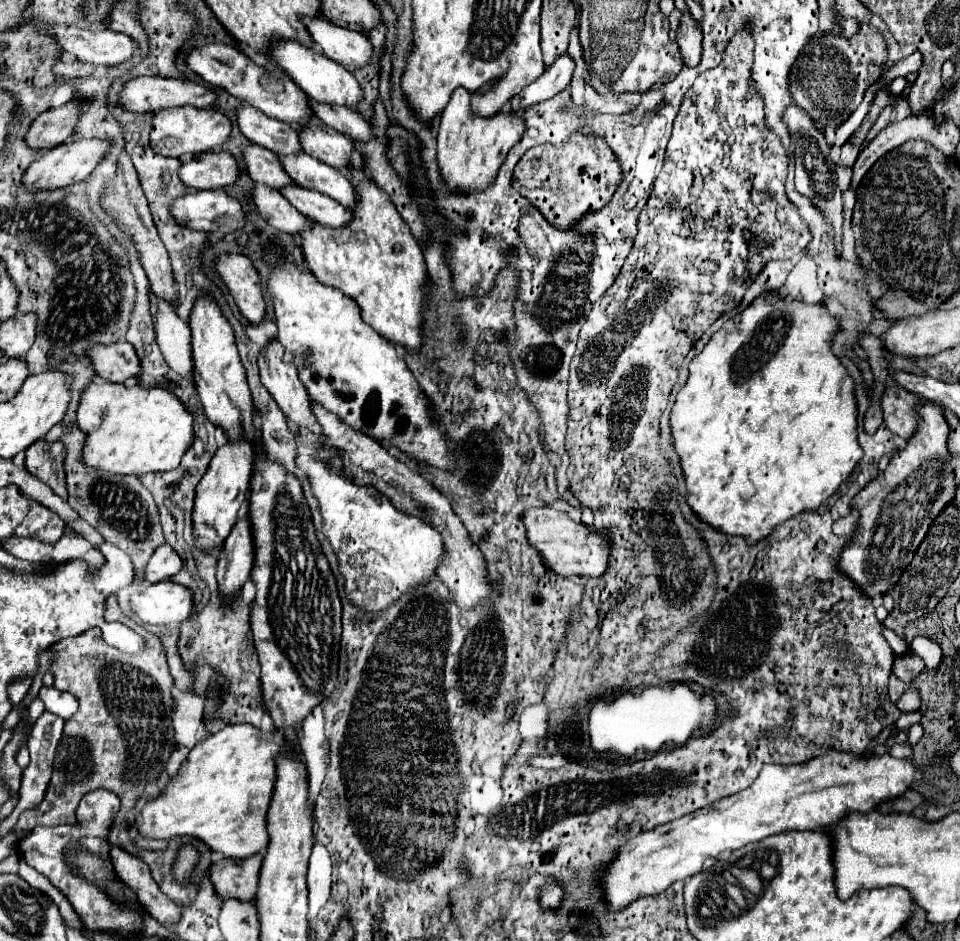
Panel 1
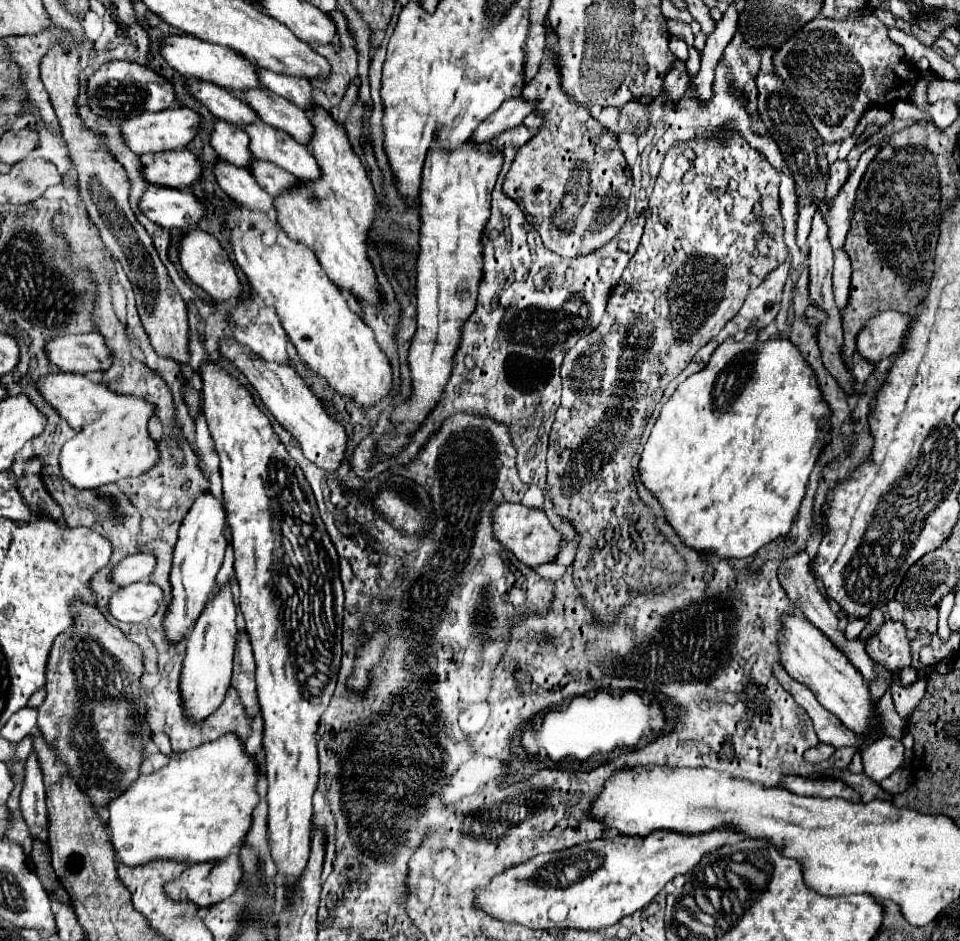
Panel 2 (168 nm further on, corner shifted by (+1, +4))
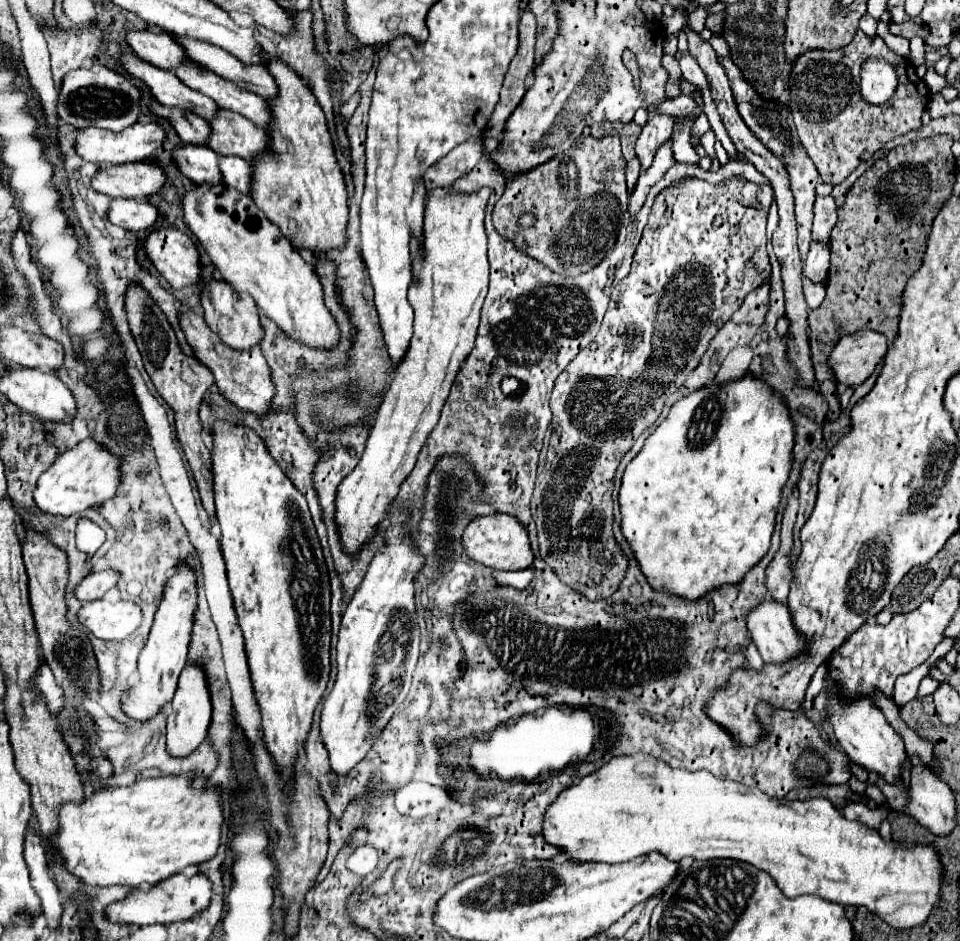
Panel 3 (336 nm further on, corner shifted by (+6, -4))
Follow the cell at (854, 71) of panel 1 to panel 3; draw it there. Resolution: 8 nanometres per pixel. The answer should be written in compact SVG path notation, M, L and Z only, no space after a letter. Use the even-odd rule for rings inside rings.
M862 30L856 32L852 44L840 50L810 50L796 60L790 74L790 110L800 142L818 168L822 182L832 186L842 184L862 162L884 148L886 142L918 128L912 118L918 120L918 116L922 116L930 92L912 70L914 66L906 58L896 56L880 36L870 38ZM870 56L882 56L896 66L900 84L890 98L890 110L888 104L866 104L860 96L860 64Z

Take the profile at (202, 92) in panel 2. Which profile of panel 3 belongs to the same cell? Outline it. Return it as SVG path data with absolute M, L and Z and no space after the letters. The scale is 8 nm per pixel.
M130 52L120 56L120 64L132 78L146 84L150 88L152 96L160 104L186 108L186 110L196 112L198 116L202 116L206 120L210 120L216 114L218 106L208 96L204 96L204 94L200 94L196 90L190 90L172 72L160 70L160 68L140 60L138 56L134 56Z

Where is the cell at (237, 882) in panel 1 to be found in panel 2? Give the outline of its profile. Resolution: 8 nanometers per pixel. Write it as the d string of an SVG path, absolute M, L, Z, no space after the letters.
M231 854L223 860L213 860L205 864L191 864L181 878L167 884L165 890L175 900L187 892L187 900L201 908L209 908L227 900L237 892L243 878L243 866L239 856Z

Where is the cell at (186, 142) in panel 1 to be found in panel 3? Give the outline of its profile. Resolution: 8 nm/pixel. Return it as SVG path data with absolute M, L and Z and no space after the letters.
M156 122L134 124L122 132L108 132L100 128L80 128L76 136L76 154L86 162L94 164L124 164L124 162L142 162L164 142L164 130Z

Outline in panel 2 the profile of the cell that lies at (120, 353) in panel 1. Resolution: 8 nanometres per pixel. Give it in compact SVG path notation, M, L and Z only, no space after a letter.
M99 332L55 336L47 342L47 356L63 372L75 374L103 372L113 362L105 338Z

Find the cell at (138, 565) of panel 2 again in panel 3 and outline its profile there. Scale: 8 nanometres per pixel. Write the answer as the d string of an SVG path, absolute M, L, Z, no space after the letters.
M102 570L102 572L90 572L84 580L80 580L74 588L74 596L80 602L92 602L102 598L108 590L116 586L118 574L114 570Z

